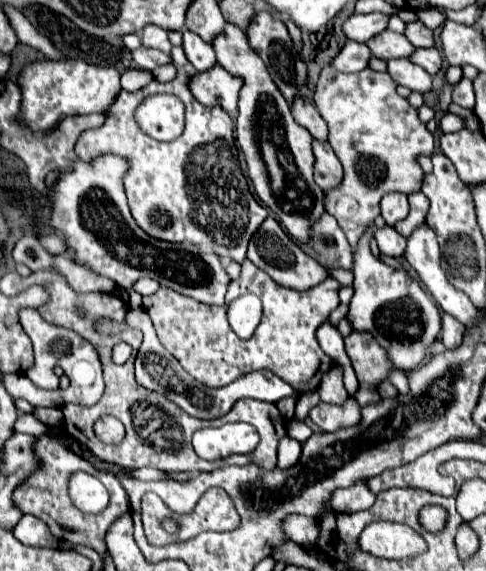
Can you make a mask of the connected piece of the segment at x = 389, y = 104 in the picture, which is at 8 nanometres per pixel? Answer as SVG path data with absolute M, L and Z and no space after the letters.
M324 67L314 91L314 103L328 123L328 143L332 145L336 157L344 167L342 183L336 189L324 191L324 207L326 211L336 217L340 229L344 231L352 249L356 247L360 235L364 233L366 225L376 219L380 213L380 199L382 195L398 189L406 189L406 193L418 191L422 183L422 169L418 165L418 155L432 155L434 151L434 137L426 129L426 125L418 119L418 111L410 107L410 103L396 93L396 83L390 79L388 73L378 73L372 69L362 69L358 73L338 73L334 67Z

